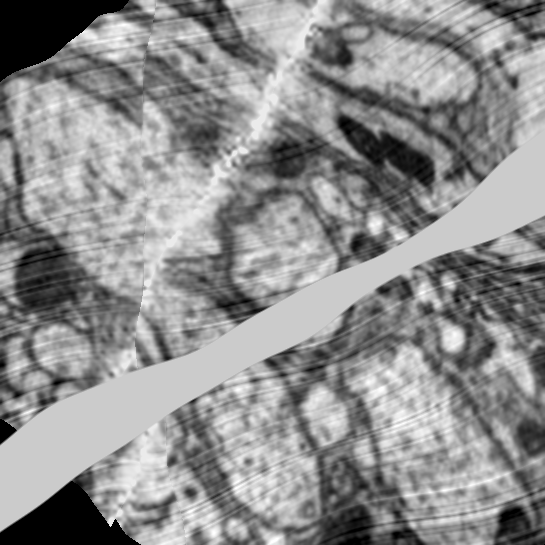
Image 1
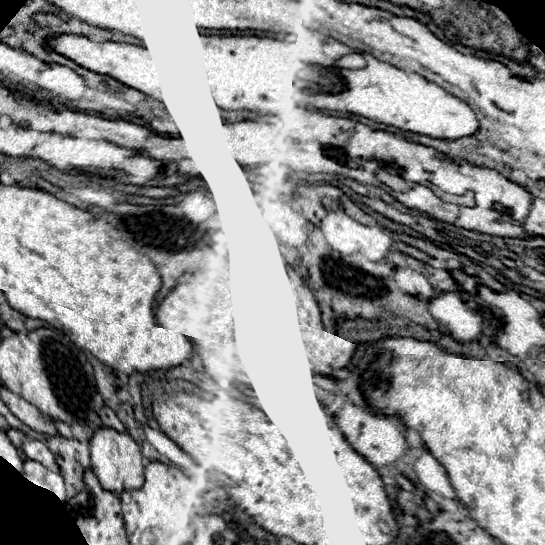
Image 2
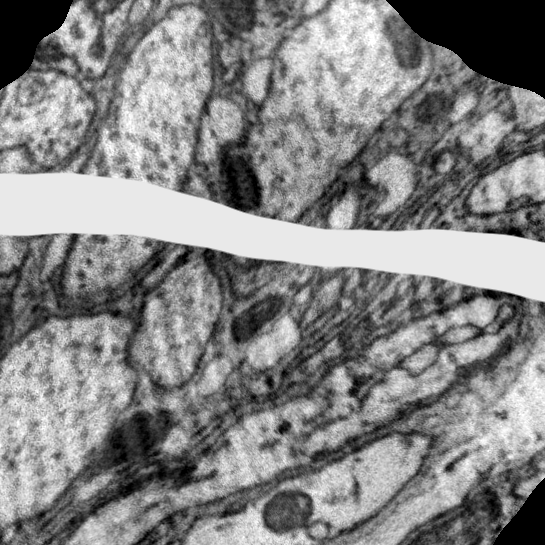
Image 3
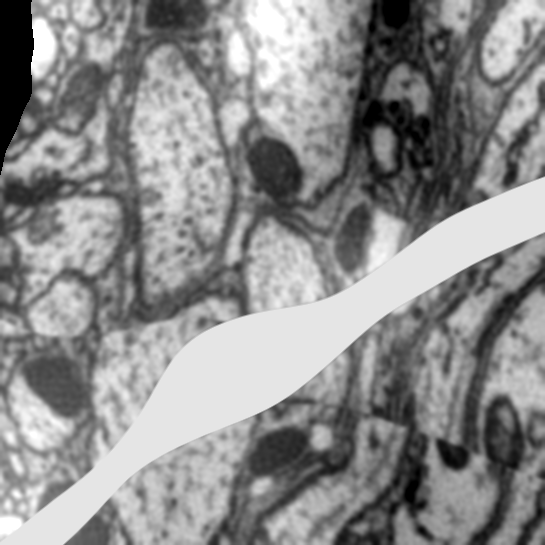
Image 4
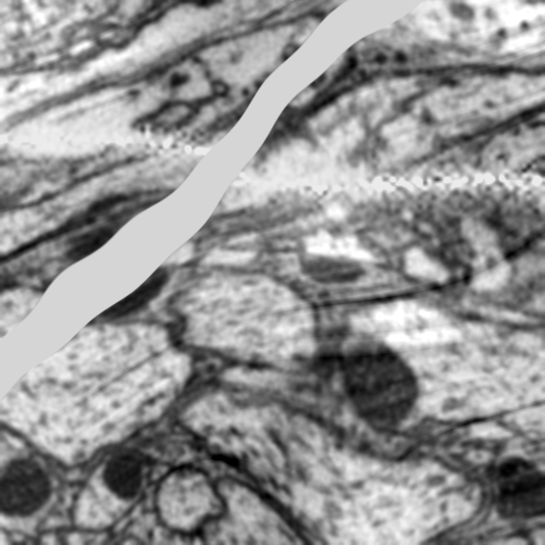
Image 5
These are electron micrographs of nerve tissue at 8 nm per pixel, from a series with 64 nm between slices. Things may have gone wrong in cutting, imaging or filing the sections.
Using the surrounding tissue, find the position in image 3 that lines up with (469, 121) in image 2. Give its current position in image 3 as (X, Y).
(416, 454)

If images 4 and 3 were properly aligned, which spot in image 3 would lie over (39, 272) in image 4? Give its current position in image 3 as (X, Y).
(6, 129)

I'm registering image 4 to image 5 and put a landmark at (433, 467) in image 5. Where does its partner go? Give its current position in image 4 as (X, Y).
(201, 97)

